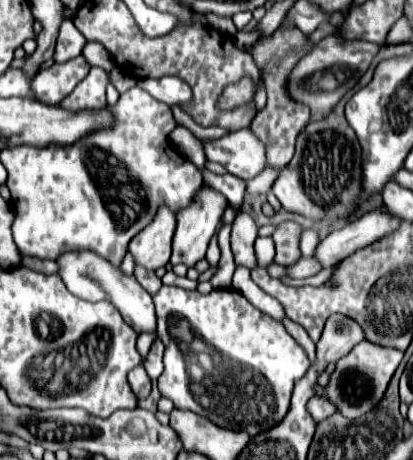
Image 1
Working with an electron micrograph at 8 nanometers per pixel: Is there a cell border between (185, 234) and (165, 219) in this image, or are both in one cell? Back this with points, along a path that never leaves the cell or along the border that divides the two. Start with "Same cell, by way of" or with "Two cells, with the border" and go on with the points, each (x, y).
Two cells, with the border (170, 262), (173, 236), (175, 235), (175, 230), (177, 227), (176, 213)

